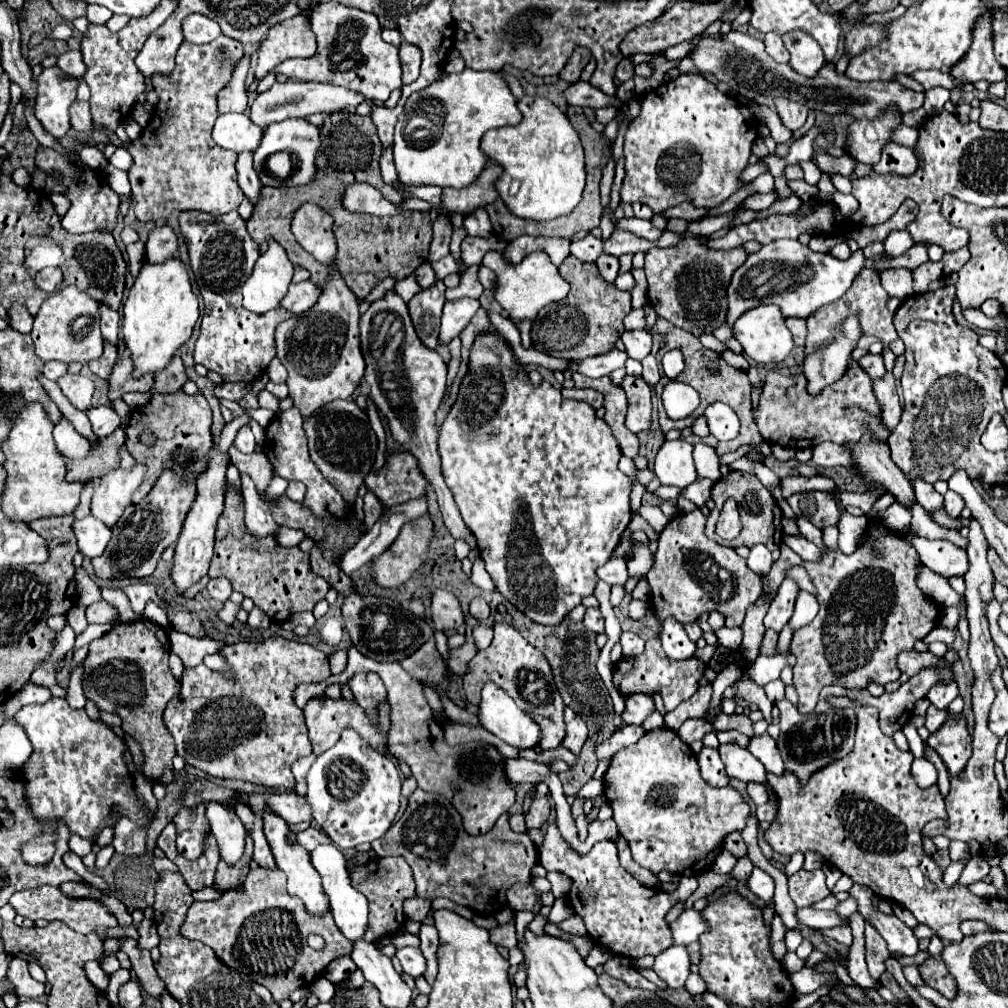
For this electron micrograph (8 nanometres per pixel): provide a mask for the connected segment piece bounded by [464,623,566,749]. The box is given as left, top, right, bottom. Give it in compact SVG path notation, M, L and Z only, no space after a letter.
M496 623L494 625L494 639L488 649L478 651L476 657L468 663L466 675L464 675L464 691L472 705L480 703L480 691L484 683L496 683L500 689L504 689L516 705L526 711L540 727L542 727L542 749L554 749L560 747L564 739L564 703L562 697L552 681L552 669L534 645L530 645L512 625L508 623Z

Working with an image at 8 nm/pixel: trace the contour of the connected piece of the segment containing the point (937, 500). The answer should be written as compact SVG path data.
M912 481L912 485L914 485L914 491L916 491L918 503L926 511L940 511L940 509L944 509L944 497L940 493L936 493L932 485L928 485L924 481Z

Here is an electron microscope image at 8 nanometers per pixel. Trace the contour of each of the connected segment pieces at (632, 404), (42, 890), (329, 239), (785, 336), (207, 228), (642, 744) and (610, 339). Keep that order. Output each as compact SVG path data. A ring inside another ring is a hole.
M626 375L622 387L628 395L628 415L626 427L632 433L648 431L652 423L652 389L642 377Z
M36 887L36 889L24 889L16 895L10 897L8 901L10 907L14 907L14 911L22 917L28 917L32 921L38 921L38 919L46 919L46 921L62 921L66 923L70 929L78 931L78 933L98 933L102 939L104 939L104 929L106 927L116 927L116 919L114 915L110 915L102 905L100 901L96 899L70 899L66 897L58 887Z
M304 203L292 221L296 241L312 253L320 263L332 267L336 255L336 239L332 233L332 217L314 203Z
M758 305L756 309L748 309L748 313L742 313L734 323L734 337L742 345L744 353L752 361L762 363L762 365L784 361L794 347L792 335L788 327L784 325L784 317L778 305Z
M184 211L180 215L180 231L186 239L190 265L206 305L194 361L208 371L216 371L224 381L254 383L266 373L270 361L276 357L276 325L292 317L284 307L258 315L240 305L240 287L252 275L252 267L260 257L260 247L252 241L244 219L236 211L218 219L202 211Z
M666 727L648 731L636 745L618 751L612 757L608 773L604 775L604 787L604 795L614 809L618 831L626 837L634 861L654 873L670 871L680 877L700 877L710 871L724 847L724 839L734 831L742 831L750 813L750 805L736 789L730 785L712 787L700 777L700 767L692 749Z
M568 255L560 265L560 275L572 285L568 297L558 303L550 303L540 309L532 325L532 347L552 357L564 357L582 361L586 357L602 355L614 349L614 343L624 333L622 319L632 309L630 293L616 289L598 273L596 263L584 263L574 255Z

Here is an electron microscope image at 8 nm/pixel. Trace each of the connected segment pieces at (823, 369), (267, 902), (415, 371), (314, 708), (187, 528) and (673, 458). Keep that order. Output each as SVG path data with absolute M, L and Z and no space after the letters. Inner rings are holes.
M848 317L836 331L836 339L826 349L820 349L806 357L804 377L808 379L808 391L812 395L820 393L824 387L832 385L844 375L850 353L856 347L858 337L862 335L856 321L858 317Z
M250 869L244 891L226 891L220 899L192 903L180 933L186 939L210 945L224 965L246 973L252 981L270 989L276 1003L312 983L318 973L324 973L332 959L352 953L350 941L332 923L330 911L324 917L308 915L304 903L286 893L286 877L280 869ZM308 933L320 933L326 939L326 949L310 949L306 945Z
M388 291L382 299L370 303L368 311L360 317L360 335L362 335L362 355L366 361L364 377L370 383L372 399L378 411L388 419L392 437L418 459L424 477L436 491L444 525L448 527L452 537L464 539L472 551L478 551L476 539L462 521L458 505L450 489L446 487L440 469L440 455L436 443L438 429L434 415L446 391L446 373L448 373L446 361L440 357L438 351L432 351L422 345L412 327L406 301L394 291Z
M320 697L320 699L312 699L306 709L304 709L304 717L306 717L306 725L308 725L308 733L310 733L310 741L314 747L314 755L320 755L324 751L328 751L332 745L336 745L340 733L346 727L354 727L370 745L374 745L374 749L386 753L386 741L388 741L388 729L390 729L390 709L388 703L382 701L380 703L380 725L372 725L370 719L366 717L366 711L356 703L356 701L348 701L348 699L330 699L330 697Z
M212 447L210 451L210 461L208 461L208 469L200 475L200 479L196 481L198 493L196 499L192 503L190 513L186 515L182 533L178 537L176 543L176 553L174 553L174 565L172 565L172 581L176 585L176 593L184 595L184 591L188 591L194 583L198 583L210 567L210 559L214 553L214 531L216 531L216 521L224 509L224 493L226 493L226 465L228 465L230 457L220 453L216 447Z
M684 439L666 441L654 463L654 473L662 481L662 485L676 485L676 487L688 487L696 481L698 473L694 467L692 457L692 443Z

